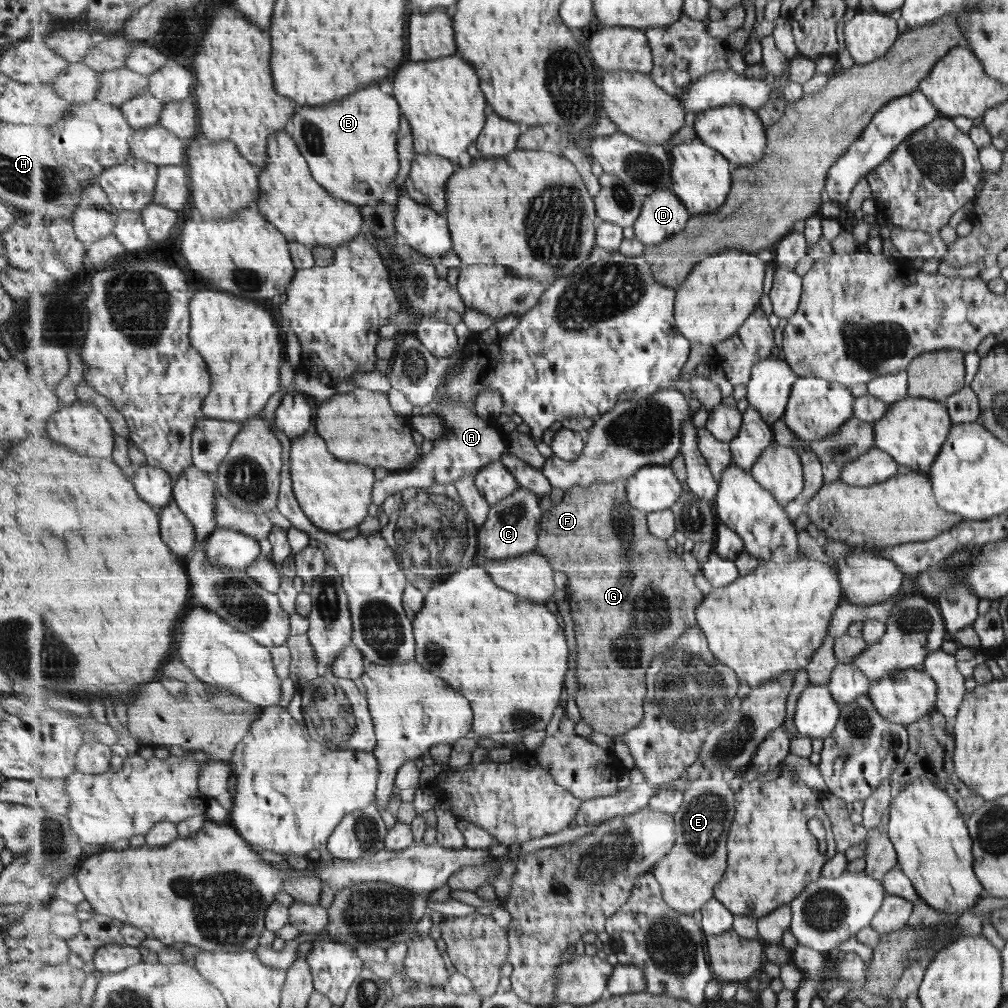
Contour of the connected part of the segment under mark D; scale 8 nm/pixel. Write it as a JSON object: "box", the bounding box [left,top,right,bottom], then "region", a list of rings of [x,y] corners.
{"box":[635,190,691,247],"region":[[[673,190],[653,192],[645,197],[641,214],[635,222],[635,238],[645,247],[662,245],[684,233],[691,217],[690,211]]]}

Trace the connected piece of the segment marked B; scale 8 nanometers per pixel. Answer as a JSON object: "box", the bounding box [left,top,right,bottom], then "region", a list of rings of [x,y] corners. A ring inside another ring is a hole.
{"box":[287,86,403,207],"region":[[[369,86],[343,102],[319,107],[299,105],[287,130],[293,128],[293,139],[310,164],[315,180],[335,198],[361,207],[387,202],[385,196],[402,172],[397,146],[403,121],[398,100],[379,86]]]}

